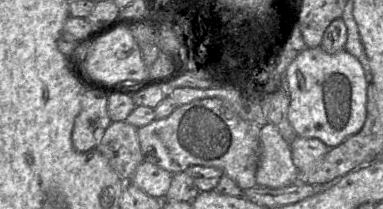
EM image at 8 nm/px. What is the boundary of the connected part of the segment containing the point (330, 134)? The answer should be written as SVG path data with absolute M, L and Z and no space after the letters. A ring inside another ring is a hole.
M320 46L306 48L290 63L285 75L290 98L288 120L298 136L316 138L333 148L361 130L366 120L367 82L360 62L345 49L329 54Z

